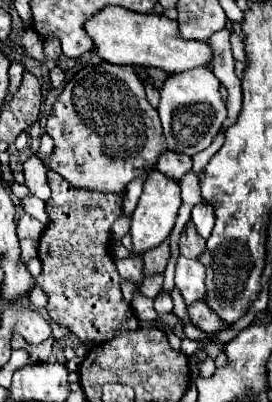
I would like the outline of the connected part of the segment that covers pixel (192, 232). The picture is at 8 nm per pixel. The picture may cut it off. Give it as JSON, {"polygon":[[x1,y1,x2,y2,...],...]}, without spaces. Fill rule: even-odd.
{"polygon":[[186,223,186,233,180,237,180,255,188,259,200,259,204,247,206,241,200,239,200,235,196,235,196,227,192,223]]}

